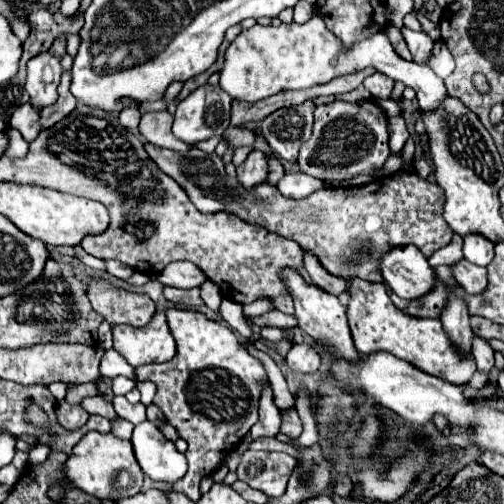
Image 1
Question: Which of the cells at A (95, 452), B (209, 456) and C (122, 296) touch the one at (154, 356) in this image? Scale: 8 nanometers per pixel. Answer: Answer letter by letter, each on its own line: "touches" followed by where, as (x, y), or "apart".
A: apart
B: touches (174, 342)
C: touches (135, 326)

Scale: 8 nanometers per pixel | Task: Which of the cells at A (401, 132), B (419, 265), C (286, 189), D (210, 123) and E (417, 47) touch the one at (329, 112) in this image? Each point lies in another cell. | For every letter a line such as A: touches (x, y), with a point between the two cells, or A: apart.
A: touches (389, 136)
B: apart
C: touches (312, 176)
D: apart
E: apart

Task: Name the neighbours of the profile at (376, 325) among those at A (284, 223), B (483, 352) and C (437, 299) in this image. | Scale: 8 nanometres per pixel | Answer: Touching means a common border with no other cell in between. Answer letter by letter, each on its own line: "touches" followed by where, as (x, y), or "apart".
A: touches (365, 280)
B: touches (473, 360)
C: touches (405, 312)

